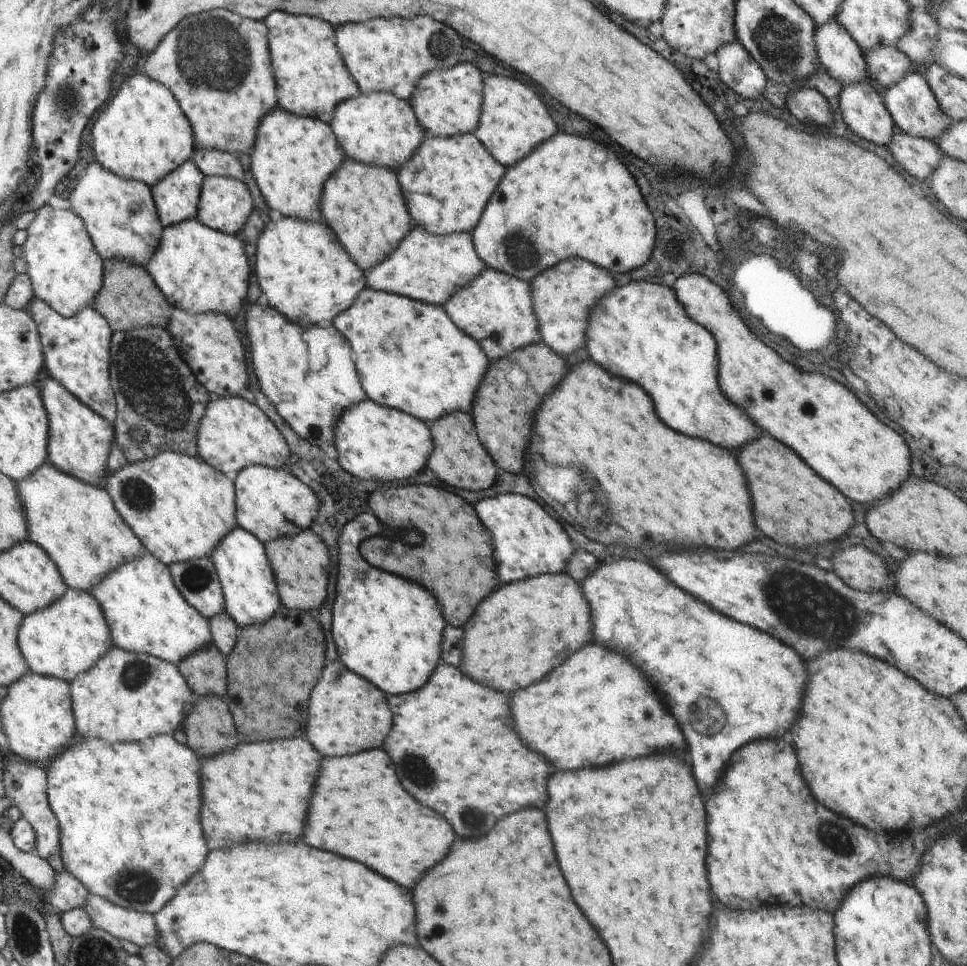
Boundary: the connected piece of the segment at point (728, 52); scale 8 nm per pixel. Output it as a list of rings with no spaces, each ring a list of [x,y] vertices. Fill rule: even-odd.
[[[736,40],[720,46],[714,54],[718,59],[718,76],[730,90],[752,100],[763,95],[767,78]]]

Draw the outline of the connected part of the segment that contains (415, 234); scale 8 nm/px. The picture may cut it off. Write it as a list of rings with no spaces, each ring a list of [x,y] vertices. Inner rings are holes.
[[[413,227],[408,230],[408,236],[392,249],[390,256],[364,271],[364,278],[365,286],[370,289],[442,307],[460,288],[468,286],[474,276],[480,276],[485,267],[476,255],[470,233],[434,235],[421,227]]]

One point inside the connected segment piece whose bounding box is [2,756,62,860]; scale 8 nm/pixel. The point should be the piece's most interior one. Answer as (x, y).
(26, 784)

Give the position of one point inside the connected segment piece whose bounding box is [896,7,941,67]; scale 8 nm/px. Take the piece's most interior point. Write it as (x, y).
(916, 43)

